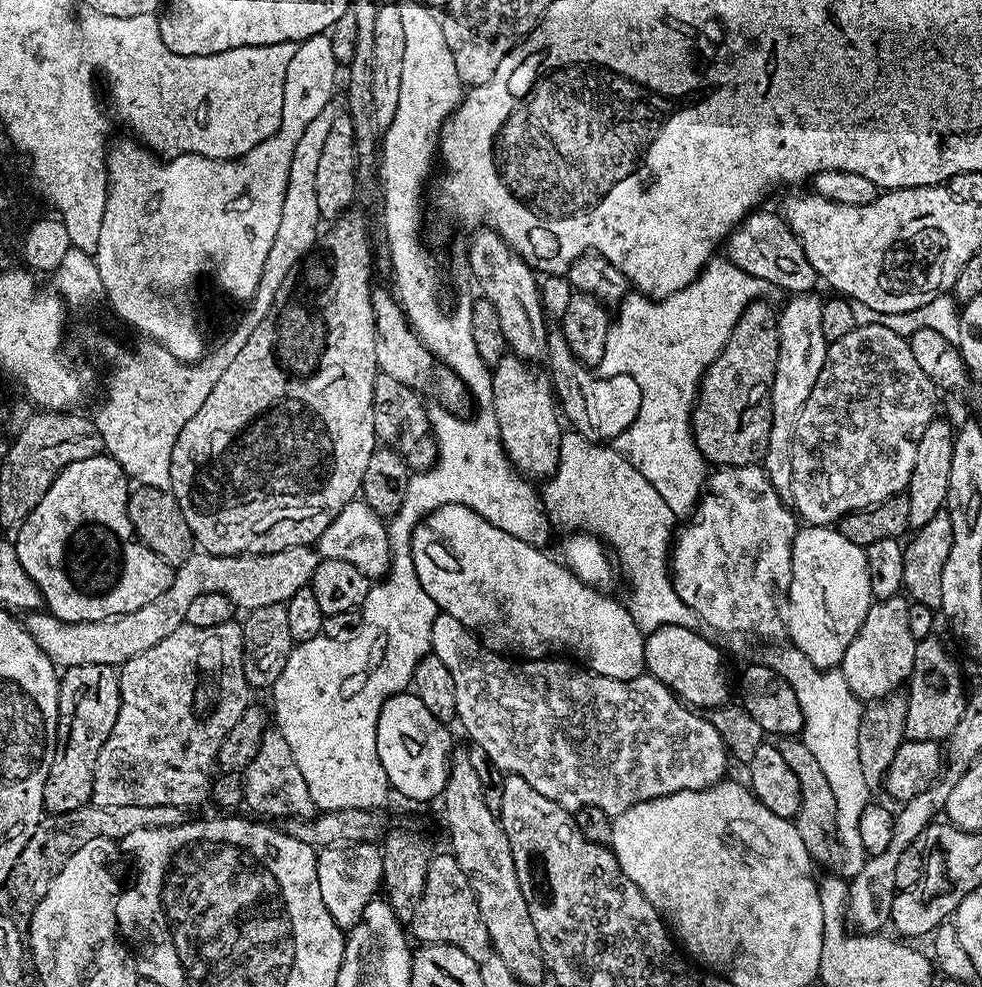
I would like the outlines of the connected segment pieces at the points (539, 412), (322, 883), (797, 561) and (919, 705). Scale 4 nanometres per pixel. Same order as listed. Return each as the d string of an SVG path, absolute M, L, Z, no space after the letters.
M505 354L502 362L492 368L490 411L494 428L500 431L498 439L508 455L508 463L520 476L535 482L553 475L560 465L562 420L549 381L543 375L535 376L528 368L531 367L519 356L511 354Z
M345 842L339 846L324 846L317 851L318 890L322 890L322 902L330 910L330 918L342 930L349 930L364 916L368 903L384 883L384 854L372 842Z
M804 526L799 529L792 543L792 577L786 585L788 591L788 636L791 643L816 668L839 669L850 642L858 634L874 597L870 590L870 574L866 570L866 554L859 544L850 542L832 526Z
M927 636L917 643L914 650L914 666L906 685L908 709L904 734L909 740L947 741L964 713L966 688L964 692L960 668L952 661L951 654L944 649L944 644L938 636Z

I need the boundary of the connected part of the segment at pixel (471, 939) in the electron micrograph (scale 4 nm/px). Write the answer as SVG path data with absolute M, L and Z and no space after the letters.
M451 854L433 855L429 859L424 897L418 902L418 910L412 913L410 923L411 935L416 935L420 944L453 944L477 961L489 955L488 931L482 922L476 896L466 874L462 874L462 866L458 866L456 857Z

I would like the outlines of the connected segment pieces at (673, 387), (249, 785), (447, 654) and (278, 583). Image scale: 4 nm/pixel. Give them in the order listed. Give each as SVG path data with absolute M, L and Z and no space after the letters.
M713 258L704 265L704 271L693 284L664 300L653 300L642 292L629 291L629 296L620 304L620 313L615 314L609 323L606 350L598 365L599 375L630 374L642 390L638 418L634 418L631 426L614 441L615 447L642 474L642 478L649 480L654 490L662 494L666 506L670 506L674 514L688 512L691 508L693 511L706 488L706 461L694 442L690 427L690 413L704 370L710 367L726 346L746 306L753 300L767 297L767 292L770 292L770 285L765 280L746 274L746 270L727 258Z
M278 730L265 731L260 738L260 746L242 773L244 781L244 804L254 811L261 812L261 817L288 816L287 818L308 818L317 811L316 803L310 798L306 780L296 765L286 738Z
M445 612L437 614L432 623L432 647L430 652L431 655L442 658L443 664L446 665L446 670L450 670L450 675L454 677L454 690L458 694L456 720L458 724L461 724L468 731L468 736L472 739L471 743L475 747L486 750L488 759L492 761L493 768L499 768L501 773L504 774L526 778L526 782L530 782L530 786L534 790L538 790L538 794L558 802L563 808L577 810L584 807L598 807L608 817L615 818L621 816L630 806L641 804L643 800L669 796L675 792L682 792L685 788L707 788L709 785L719 783L725 779L730 758L726 753L718 730L714 730L711 719L681 702L676 693L671 692L666 685L658 682L653 676L645 674L633 680L619 680L618 678L598 676L595 672L568 658L521 660L519 658L500 656L497 652L492 652L484 647L474 635L473 629L467 628L465 624L458 622L458 618L454 618Z
M299 544L277 552L263 552L261 556L215 556L203 550L193 551L183 564L175 569L172 584L158 598L143 604L138 610L108 620L91 620L67 624L57 616L36 610L26 620L26 627L34 642L50 658L57 669L110 664L119 666L130 658L158 646L162 638L170 638L186 621L186 610L198 594L226 594L237 609L265 608L271 604L284 604L292 595L311 581L321 557L315 547Z

